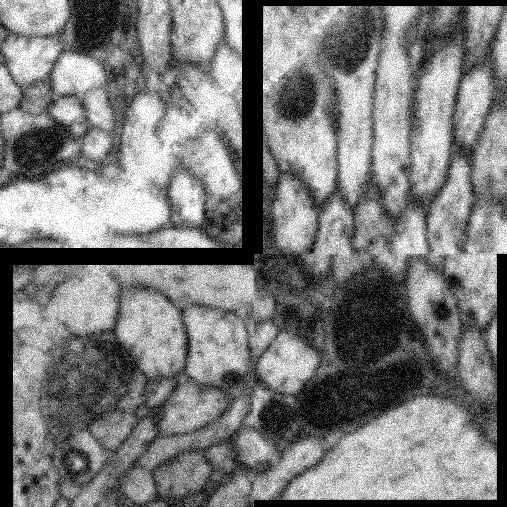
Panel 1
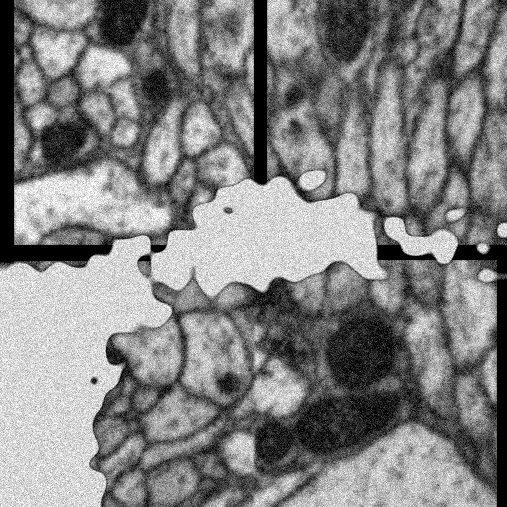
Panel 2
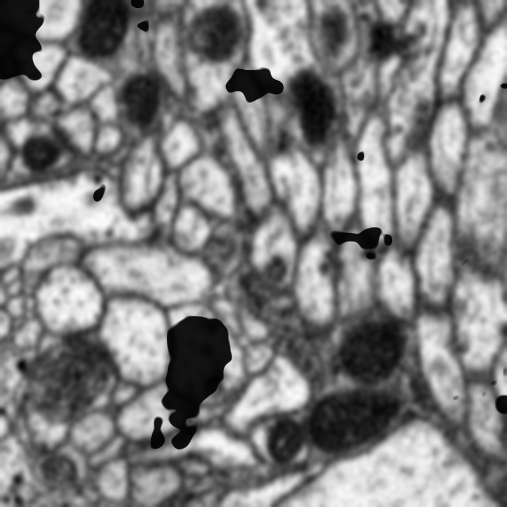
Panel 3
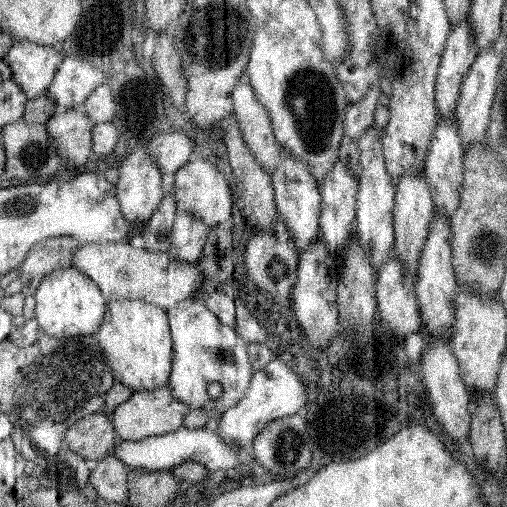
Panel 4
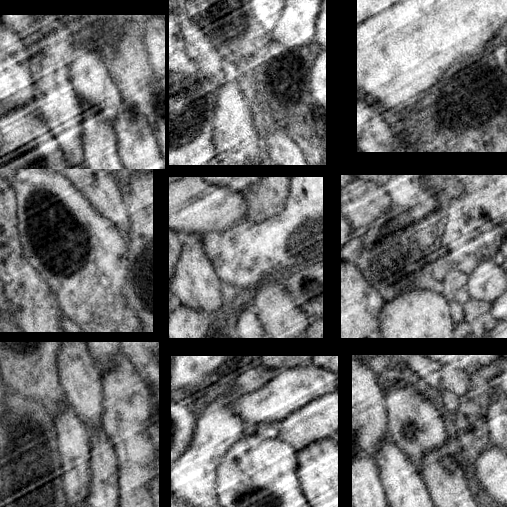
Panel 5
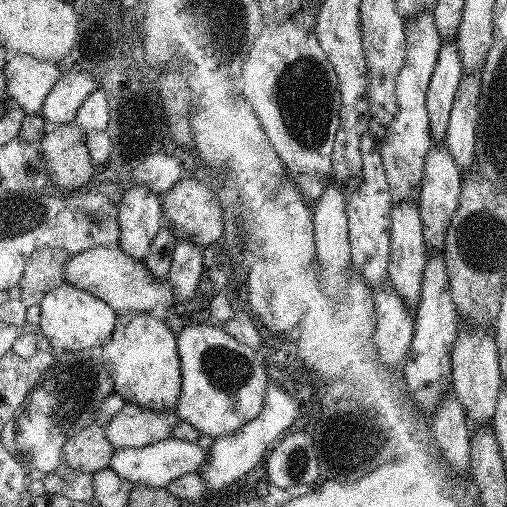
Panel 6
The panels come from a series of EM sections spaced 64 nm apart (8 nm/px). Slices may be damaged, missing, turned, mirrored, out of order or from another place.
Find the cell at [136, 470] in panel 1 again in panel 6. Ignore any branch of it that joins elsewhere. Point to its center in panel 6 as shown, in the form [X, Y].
[114, 494]

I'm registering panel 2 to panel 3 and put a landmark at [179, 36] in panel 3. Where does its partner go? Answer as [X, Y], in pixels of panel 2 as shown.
[193, 27]

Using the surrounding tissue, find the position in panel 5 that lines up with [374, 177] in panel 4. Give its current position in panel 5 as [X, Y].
[149, 365]

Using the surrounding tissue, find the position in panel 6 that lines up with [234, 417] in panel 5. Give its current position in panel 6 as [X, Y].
[223, 451]

